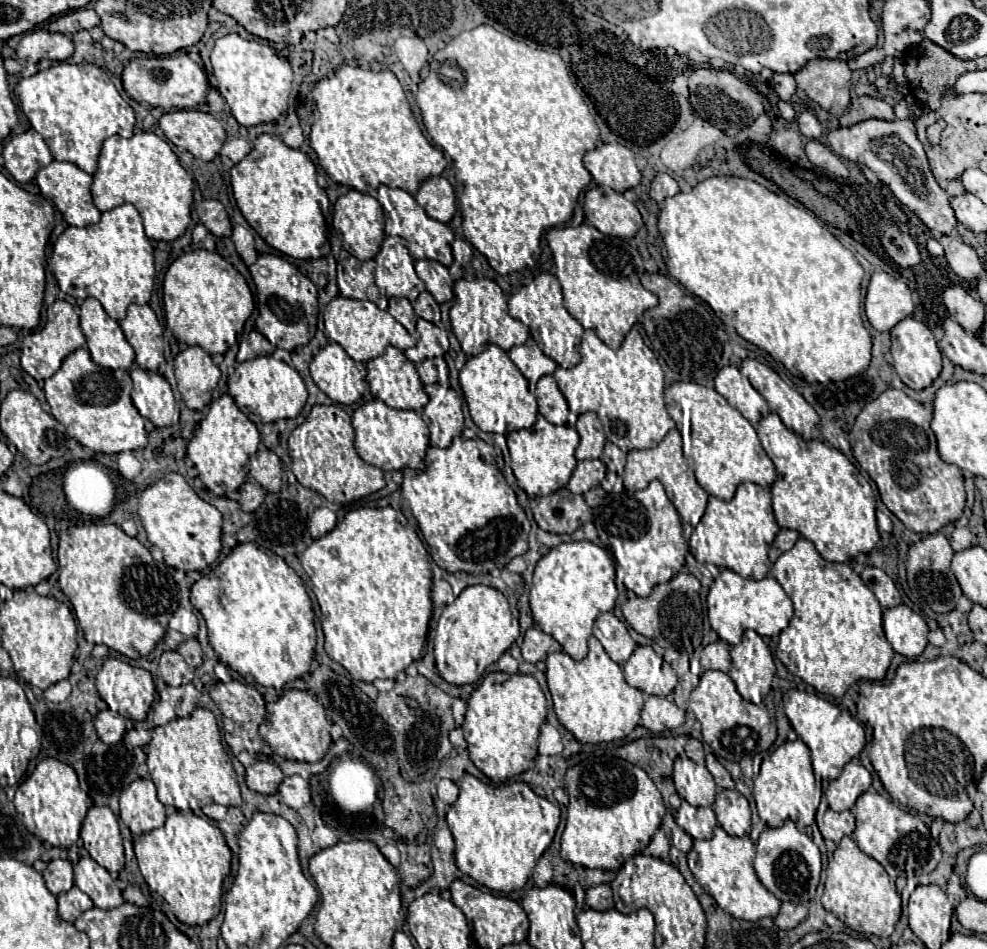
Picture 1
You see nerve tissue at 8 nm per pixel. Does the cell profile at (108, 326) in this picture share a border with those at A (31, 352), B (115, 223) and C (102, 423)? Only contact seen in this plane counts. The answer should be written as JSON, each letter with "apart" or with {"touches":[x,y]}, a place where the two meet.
{"A":{"touches":[81,328]},"B":{"touches":[102,307]},"C":{"touches":[103,366]}}

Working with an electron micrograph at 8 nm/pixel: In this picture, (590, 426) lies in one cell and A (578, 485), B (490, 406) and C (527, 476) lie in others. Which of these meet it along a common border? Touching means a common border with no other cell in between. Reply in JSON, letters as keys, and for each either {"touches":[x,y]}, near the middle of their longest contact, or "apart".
{"A":{"touches":[588,458]},"B":"apart","C":{"touches":[578,443]}}

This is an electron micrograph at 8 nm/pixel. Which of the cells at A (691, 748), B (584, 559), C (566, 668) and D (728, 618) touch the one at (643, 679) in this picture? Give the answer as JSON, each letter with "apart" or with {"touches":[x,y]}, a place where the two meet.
{"A":"apart","B":"apart","C":{"touches":[631,684]},"D":"apart"}

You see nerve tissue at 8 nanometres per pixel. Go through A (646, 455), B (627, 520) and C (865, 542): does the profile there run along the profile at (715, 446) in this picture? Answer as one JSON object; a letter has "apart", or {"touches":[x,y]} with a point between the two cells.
{"A":{"touches":[689,463]},"B":"apart","C":{"touches":[767,455]}}

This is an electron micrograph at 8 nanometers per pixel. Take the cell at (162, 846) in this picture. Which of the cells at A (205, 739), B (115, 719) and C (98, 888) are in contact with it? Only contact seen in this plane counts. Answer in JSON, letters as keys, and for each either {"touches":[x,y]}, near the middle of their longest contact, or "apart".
{"A":{"touches":[188,811]},"B":"apart","C":"apart"}

